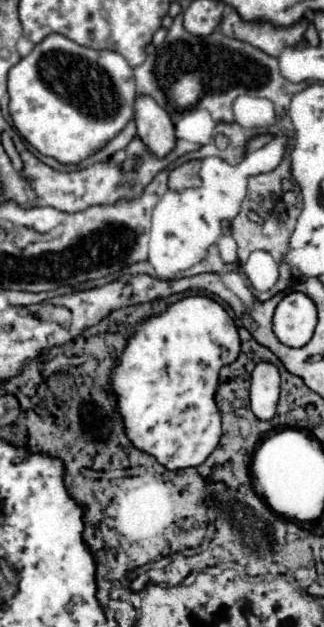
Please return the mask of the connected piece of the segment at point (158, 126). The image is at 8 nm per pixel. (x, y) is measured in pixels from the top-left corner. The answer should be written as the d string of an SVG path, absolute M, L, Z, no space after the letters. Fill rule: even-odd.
M152 97L136 99L136 127L138 137L144 141L148 151L156 157L166 157L176 147L174 123L166 109L162 109Z

